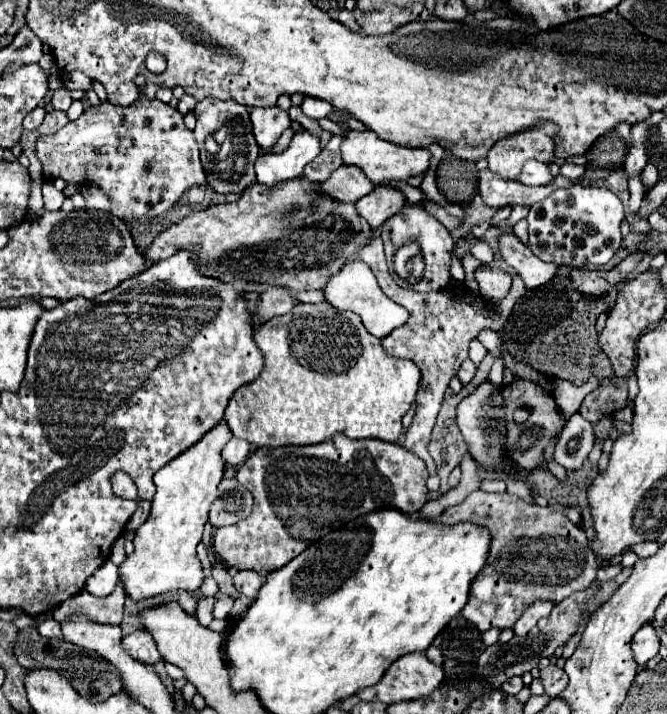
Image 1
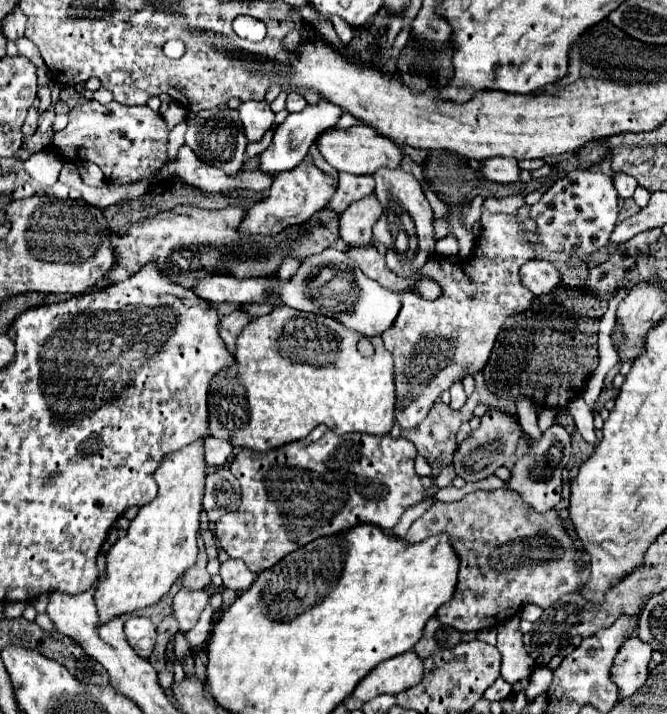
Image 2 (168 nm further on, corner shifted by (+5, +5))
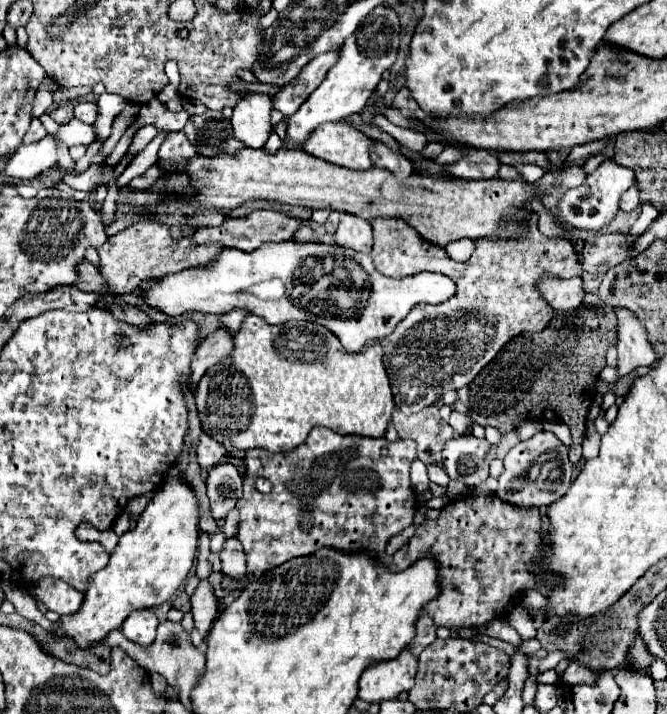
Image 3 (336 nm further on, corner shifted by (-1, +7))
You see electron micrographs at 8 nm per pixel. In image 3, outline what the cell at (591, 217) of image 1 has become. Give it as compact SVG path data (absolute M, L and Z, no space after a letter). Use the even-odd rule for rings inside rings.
M607 159L591 175L587 175L579 187L569 189L561 197L561 201L557 203L555 217L567 227L573 227L579 231L599 231L615 219L615 215L619 213L621 195L631 187L633 181L635 181L635 173L631 169L621 167L615 161Z

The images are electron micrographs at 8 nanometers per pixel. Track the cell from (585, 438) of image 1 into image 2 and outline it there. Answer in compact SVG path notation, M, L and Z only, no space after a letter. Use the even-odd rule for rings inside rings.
M551 425L541 435L541 441L531 443L529 451L515 461L515 465L511 469L511 477L505 481L505 487L511 489L511 491L515 491L515 493L519 493L523 497L523 501L527 505L531 505L535 511L543 513L543 511L555 509L555 505L561 501L561 491L543 491L545 489L543 481L547 481L553 475L559 475L555 471L563 469L567 465L569 457L565 457L565 455L569 455L569 451L571 451L571 435L563 427Z

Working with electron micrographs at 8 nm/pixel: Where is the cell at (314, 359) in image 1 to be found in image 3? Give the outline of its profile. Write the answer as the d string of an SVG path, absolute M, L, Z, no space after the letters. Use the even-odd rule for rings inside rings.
M247 315L241 329L235 335L237 347L225 363L211 367L197 383L197 411L203 431L231 449L255 449L261 447L269 453L287 453L301 445L309 431L317 425L333 429L343 435L383 437L395 409L389 375L383 365L381 341L369 341L361 351L349 353L341 347L341 341L327 327L309 321L287 321L281 325L269 325L257 315Z

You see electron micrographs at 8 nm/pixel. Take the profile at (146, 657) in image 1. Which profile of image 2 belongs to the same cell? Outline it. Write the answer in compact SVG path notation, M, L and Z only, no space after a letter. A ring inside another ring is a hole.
M129 617L125 621L125 635L137 655L149 657L155 645L155 625L147 617Z

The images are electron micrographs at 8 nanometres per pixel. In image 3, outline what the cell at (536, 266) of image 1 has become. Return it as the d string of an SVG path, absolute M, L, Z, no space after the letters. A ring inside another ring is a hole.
M541 275L537 281L537 289L557 311L575 311L583 303L581 277L563 279L557 275Z

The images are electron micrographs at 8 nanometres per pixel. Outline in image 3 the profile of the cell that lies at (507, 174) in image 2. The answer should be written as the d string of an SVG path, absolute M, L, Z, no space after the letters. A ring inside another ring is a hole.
M469 149L465 157L453 165L447 167L451 175L457 175L461 179L477 181L477 179L493 179L499 175L501 161L493 151L487 149Z

